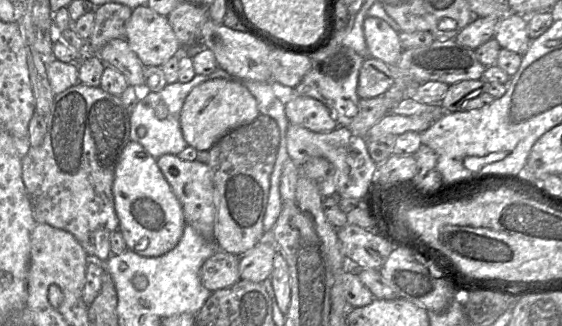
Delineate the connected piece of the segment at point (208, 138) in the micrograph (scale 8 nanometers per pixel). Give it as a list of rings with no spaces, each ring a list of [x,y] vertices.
[[[212,79],[194,87],[180,113],[180,126],[187,144],[197,151],[209,151],[229,132],[250,124],[260,112],[255,97],[241,80]]]

